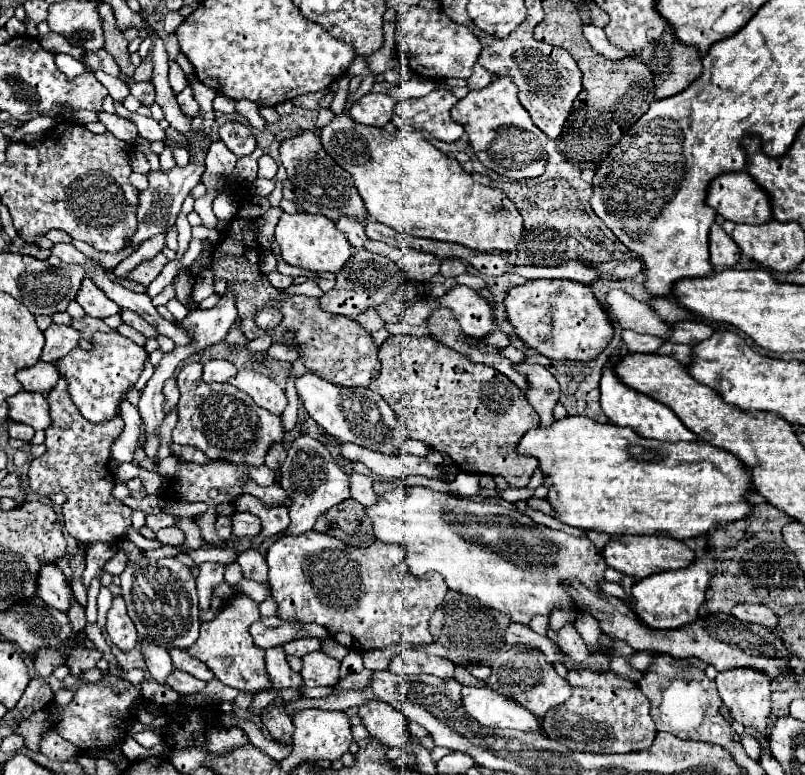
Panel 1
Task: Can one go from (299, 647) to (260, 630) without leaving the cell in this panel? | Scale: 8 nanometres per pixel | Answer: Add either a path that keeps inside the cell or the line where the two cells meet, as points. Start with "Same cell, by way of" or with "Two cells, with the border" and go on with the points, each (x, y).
Two cells, with the border (284, 646), (285, 643), (289, 643), (289, 641), (295, 639), (304, 639), (305, 637), (316, 637), (317, 639), (321, 640)

